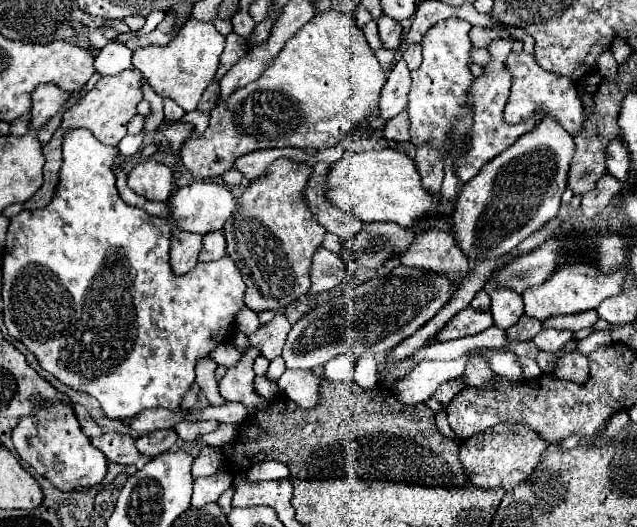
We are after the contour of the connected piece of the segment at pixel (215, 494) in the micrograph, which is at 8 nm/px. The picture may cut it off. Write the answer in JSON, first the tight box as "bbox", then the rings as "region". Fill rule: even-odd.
{"bbox":[191,472,233,506],"region":[[[217,472],[207,478],[197,478],[193,484],[193,500],[191,506],[205,506],[209,502],[217,502],[219,496],[233,484],[233,476],[229,472]]]}

